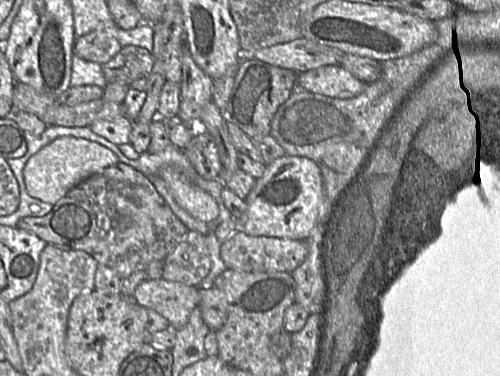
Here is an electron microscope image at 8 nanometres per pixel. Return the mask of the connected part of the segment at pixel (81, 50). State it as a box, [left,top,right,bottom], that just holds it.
[74,30,120,65]

